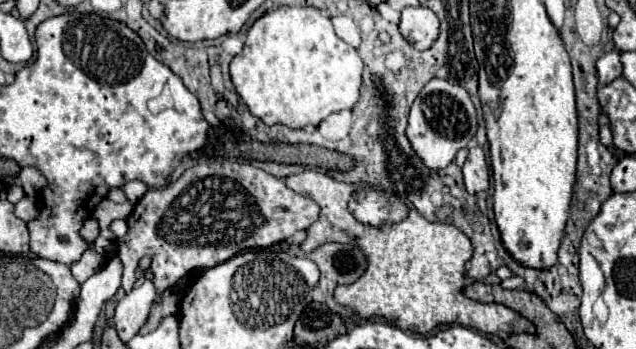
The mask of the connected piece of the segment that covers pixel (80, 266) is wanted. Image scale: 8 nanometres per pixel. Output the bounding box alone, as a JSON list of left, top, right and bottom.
[71,250,105,284]

